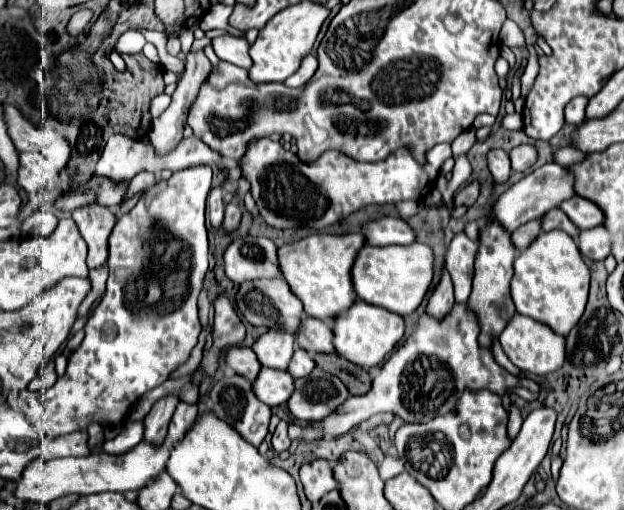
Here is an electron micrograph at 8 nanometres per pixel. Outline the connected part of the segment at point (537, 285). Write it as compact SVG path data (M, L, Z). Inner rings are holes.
M562 231L540 233L530 247L518 253L514 261L512 299L520 315L532 317L562 337L580 321L590 287L590 269L584 263L574 239Z

